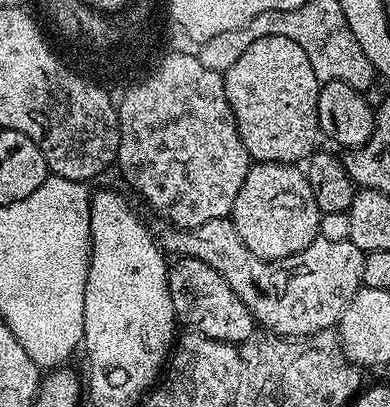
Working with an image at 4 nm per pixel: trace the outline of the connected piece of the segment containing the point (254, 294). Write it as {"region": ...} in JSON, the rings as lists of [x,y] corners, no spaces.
{"region":[[[222,217],[209,219],[209,223],[201,223],[194,231],[167,227],[157,240],[168,254],[209,263],[237,291],[237,299],[249,307],[256,326],[282,337],[308,337],[338,326],[340,315],[363,284],[364,252],[350,239],[334,242],[318,236],[297,255],[266,261],[241,243],[241,235],[237,235],[237,227],[233,227],[230,217]]]}

